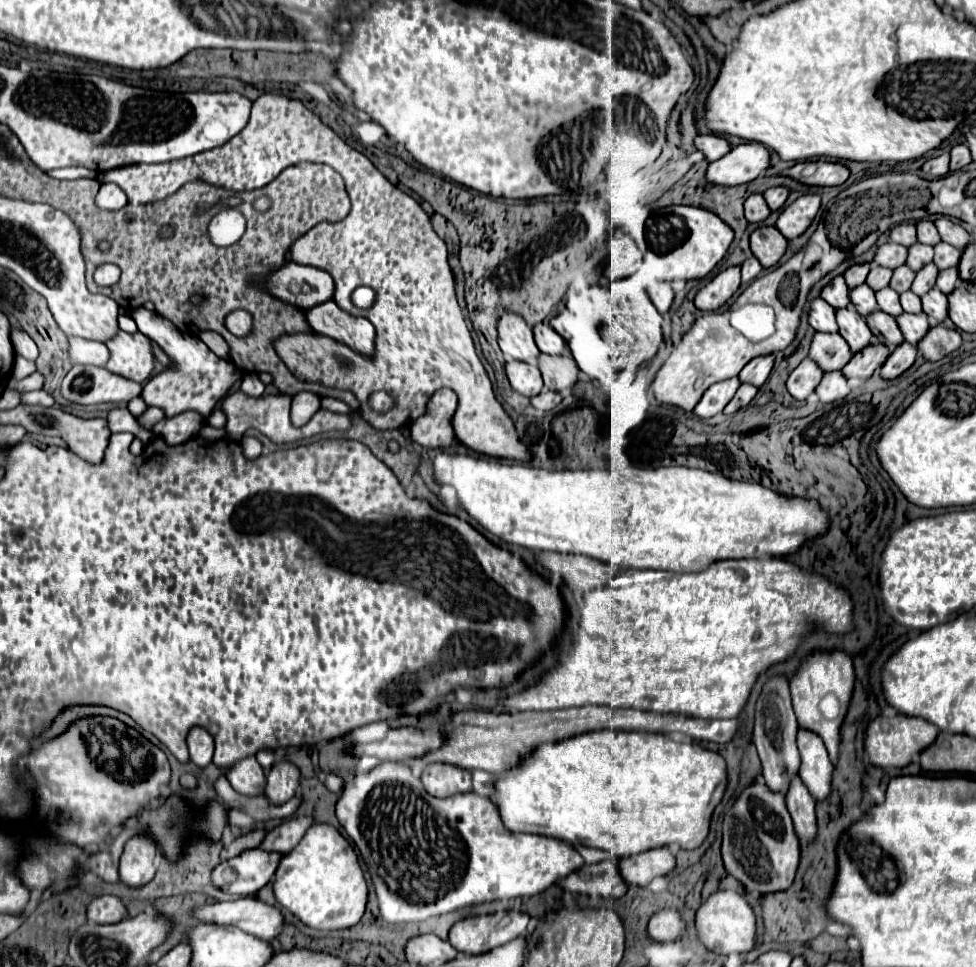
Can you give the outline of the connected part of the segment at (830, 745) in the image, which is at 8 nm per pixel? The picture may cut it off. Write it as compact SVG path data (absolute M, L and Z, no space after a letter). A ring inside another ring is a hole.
M815 653L813 657L807 657L805 663L801 665L801 669L795 673L795 677L791 679L791 697L793 697L793 707L795 707L795 715L799 719L799 727L805 727L813 733L817 733L827 751L829 751L829 759L833 765L839 763L839 753L841 753L841 725L845 721L845 715L847 715L847 709L849 709L849 703L851 703L851 697L853 697L853 689L855 689L855 669L853 669L853 663L851 659L845 655L845 653ZM827 693L833 693L839 697L841 701L841 715L833 721L825 719L819 711L819 701L827 695Z

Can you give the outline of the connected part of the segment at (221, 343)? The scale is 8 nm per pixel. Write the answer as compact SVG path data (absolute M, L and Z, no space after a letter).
M203 331L201 333L201 339L205 341L205 345L221 359L229 359L229 345L227 341L219 335L219 333L213 333L213 331Z

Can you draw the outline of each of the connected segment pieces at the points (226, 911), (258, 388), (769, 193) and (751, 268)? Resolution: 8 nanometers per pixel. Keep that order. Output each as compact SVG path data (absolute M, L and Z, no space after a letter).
M255 897L205 905L197 909L195 915L207 923L235 925L263 941L275 939L285 925L285 917L277 907L271 907Z
M249 373L243 377L241 381L240 390L247 395L259 397L265 390L265 384L259 379L257 374Z
M773 187L773 189L767 189L767 191L763 193L765 203L769 205L769 209L771 209L771 211L781 209L781 207L783 207L783 203L787 201L787 195L789 195L789 191L787 191L785 187Z
M749 257L749 259L745 259L745 263L741 265L741 281L743 283L749 283L749 281L753 281L753 279L757 279L759 277L759 273L761 273L761 263L755 259L755 257Z

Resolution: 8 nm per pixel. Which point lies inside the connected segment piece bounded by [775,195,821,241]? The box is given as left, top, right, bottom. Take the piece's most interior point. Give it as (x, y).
(793, 221)

